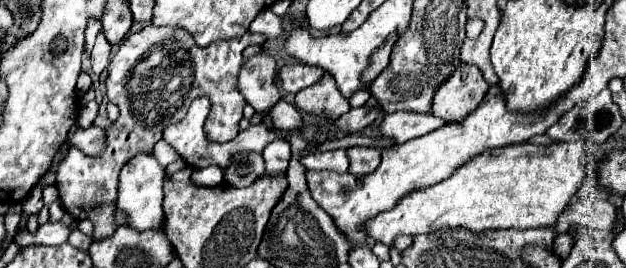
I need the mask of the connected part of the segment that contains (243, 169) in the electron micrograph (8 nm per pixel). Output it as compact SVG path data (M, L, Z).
M250 153L250 157L242 157L242 161L234 161L226 173L226 183L248 187L258 177L264 175L264 161L262 155Z

